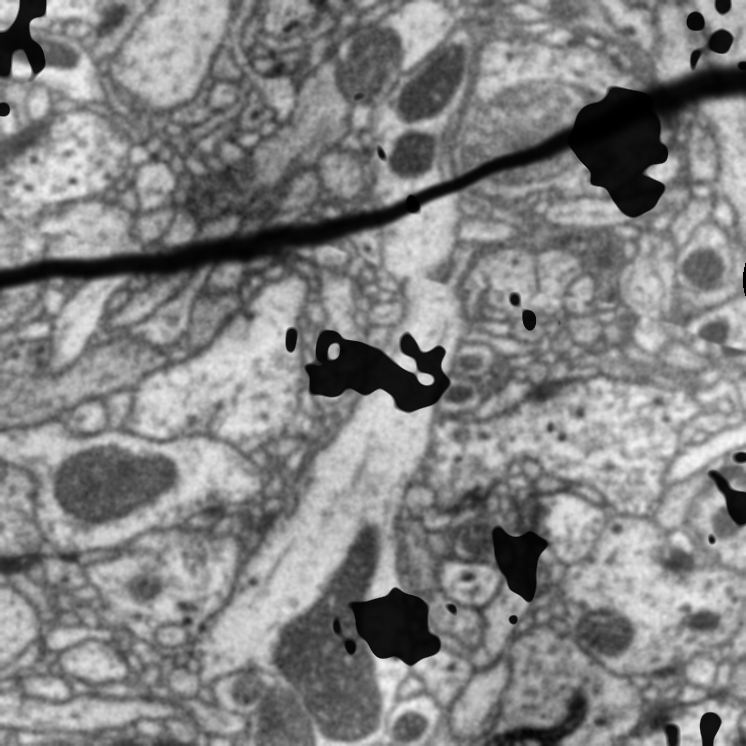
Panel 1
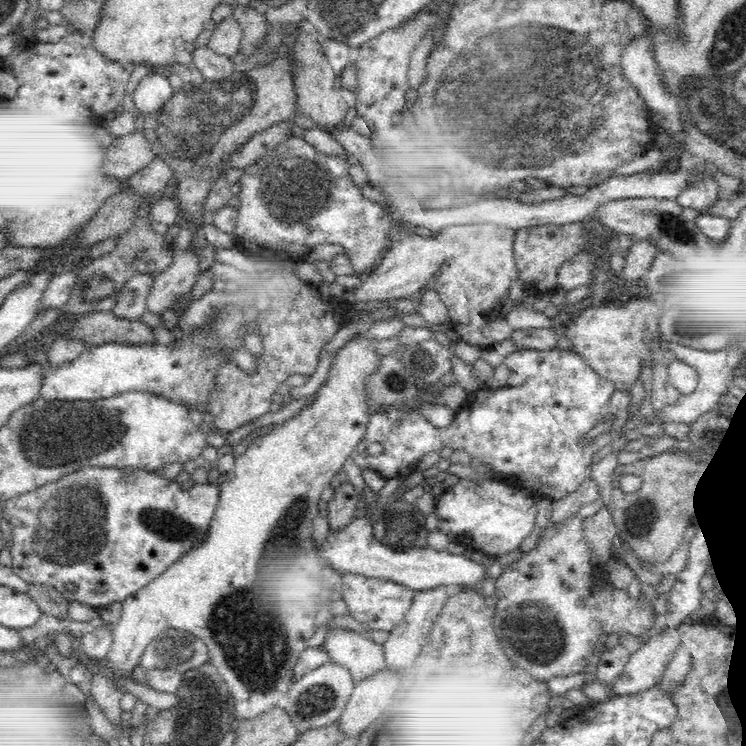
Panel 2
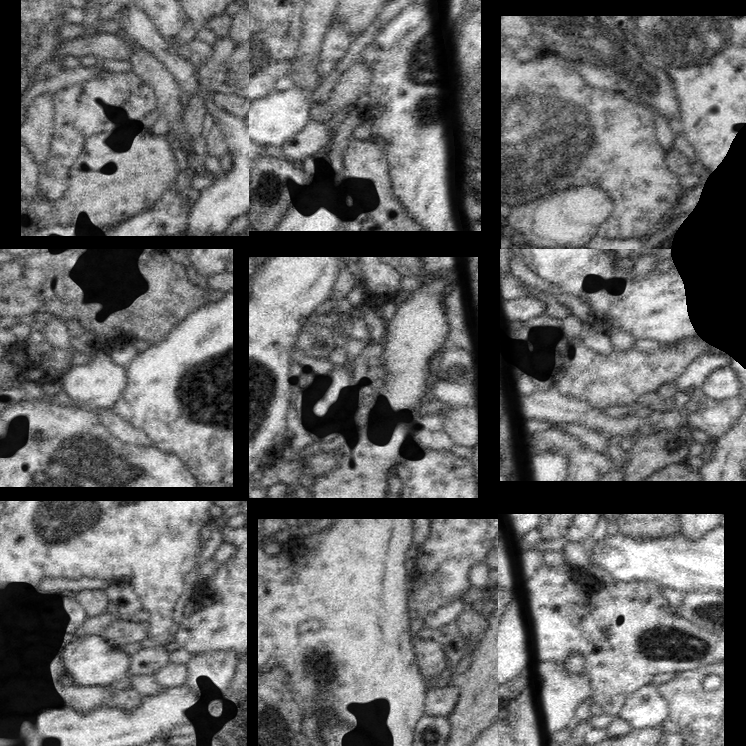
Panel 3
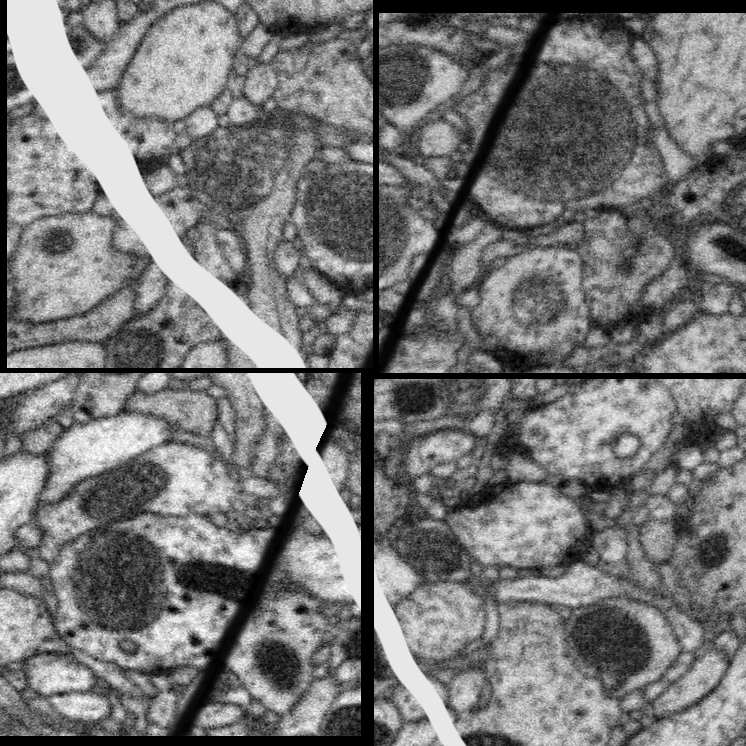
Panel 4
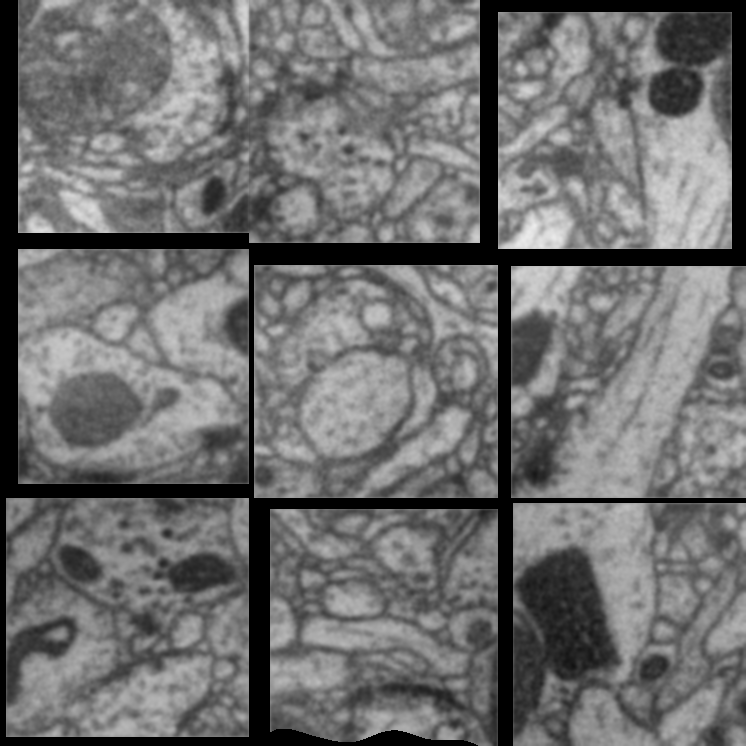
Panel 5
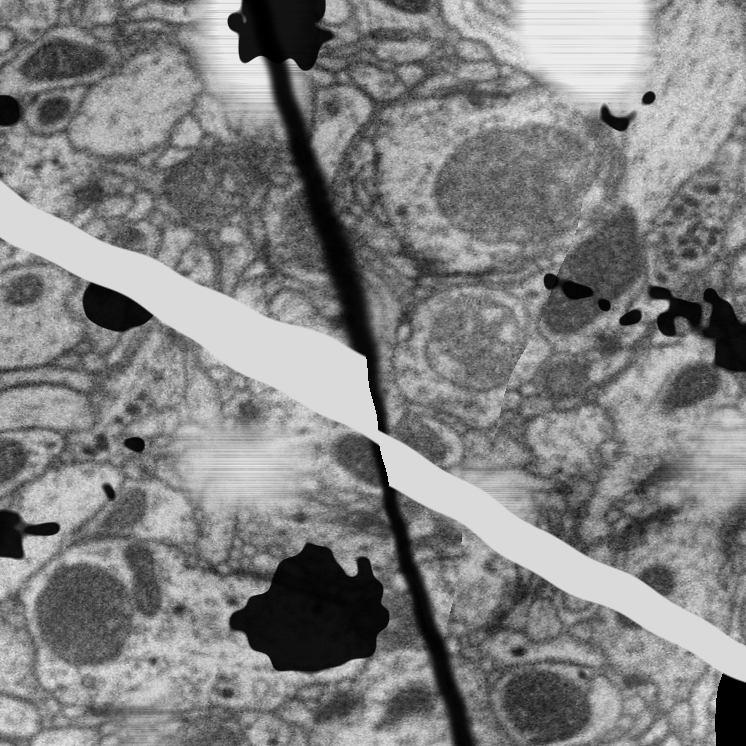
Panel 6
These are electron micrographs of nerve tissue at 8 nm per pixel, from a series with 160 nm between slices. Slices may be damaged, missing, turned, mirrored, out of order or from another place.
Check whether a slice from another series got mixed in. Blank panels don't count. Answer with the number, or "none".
none

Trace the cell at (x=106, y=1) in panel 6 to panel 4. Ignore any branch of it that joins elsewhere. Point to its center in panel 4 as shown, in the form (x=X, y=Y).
(x=101, y=20)

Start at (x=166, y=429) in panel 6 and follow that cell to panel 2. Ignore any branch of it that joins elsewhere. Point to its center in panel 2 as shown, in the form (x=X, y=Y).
(x=179, y=279)

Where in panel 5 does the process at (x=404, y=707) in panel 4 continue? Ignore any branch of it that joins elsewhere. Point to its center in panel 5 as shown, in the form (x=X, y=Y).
(x=677, y=601)

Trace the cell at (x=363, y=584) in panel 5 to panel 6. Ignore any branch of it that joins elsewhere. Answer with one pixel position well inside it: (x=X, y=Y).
(x=2, y=716)

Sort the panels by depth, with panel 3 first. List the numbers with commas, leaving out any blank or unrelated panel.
3, 5, 1, 2, 4, 6

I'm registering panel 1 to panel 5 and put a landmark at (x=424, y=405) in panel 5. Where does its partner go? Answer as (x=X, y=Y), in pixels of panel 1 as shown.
(x=154, y=242)

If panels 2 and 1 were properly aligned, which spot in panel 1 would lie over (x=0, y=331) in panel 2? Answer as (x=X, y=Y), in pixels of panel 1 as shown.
(x=48, y=384)

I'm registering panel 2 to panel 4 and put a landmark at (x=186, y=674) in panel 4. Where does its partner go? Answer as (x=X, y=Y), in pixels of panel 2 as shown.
(x=121, y=613)

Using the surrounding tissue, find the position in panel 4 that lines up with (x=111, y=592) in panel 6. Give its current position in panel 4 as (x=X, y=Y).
(x=140, y=551)

